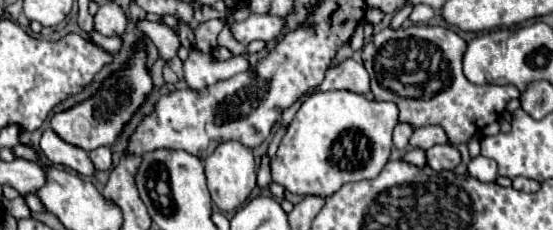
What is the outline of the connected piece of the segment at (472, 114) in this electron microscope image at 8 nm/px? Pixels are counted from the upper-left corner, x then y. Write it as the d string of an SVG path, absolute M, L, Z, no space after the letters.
M411 25L407 29L385 27L373 35L373 39L363 47L363 65L371 77L371 91L375 99L393 101L399 107L399 121L411 123L413 127L441 125L449 137L451 145L467 143L485 125L497 121L511 99L521 93L515 85L473 85L465 79L461 71L461 55L465 53L465 41L447 27L439 25Z

